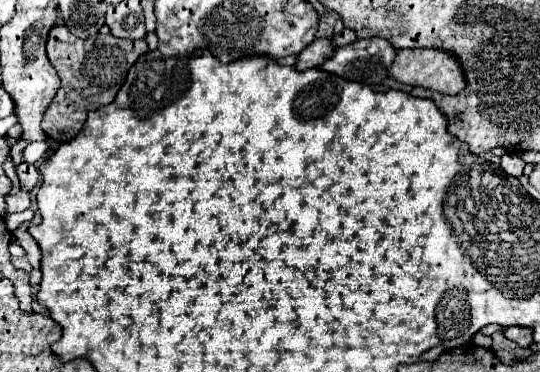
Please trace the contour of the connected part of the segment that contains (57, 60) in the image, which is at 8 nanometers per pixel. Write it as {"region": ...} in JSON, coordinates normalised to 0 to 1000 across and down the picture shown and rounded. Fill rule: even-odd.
{"region":[[[102,70],[87,108],[87,151],[113,210],[113,237],[87,285],[76,344],[102,382],[128,382],[150,355],[161,306],[183,285],[206,280],[231,220],[239,183],[276,134],[269,108],[224,108],[209,91],[180,91],[172,102],[139,102],[120,70]]]}

